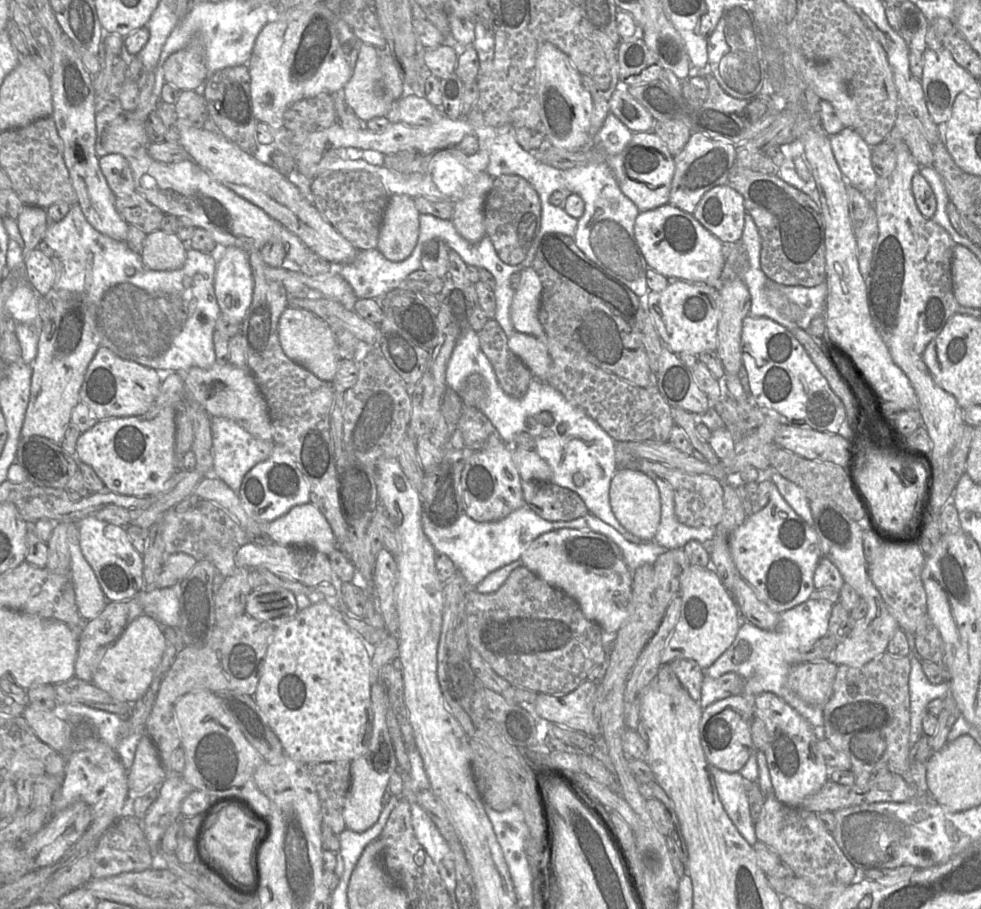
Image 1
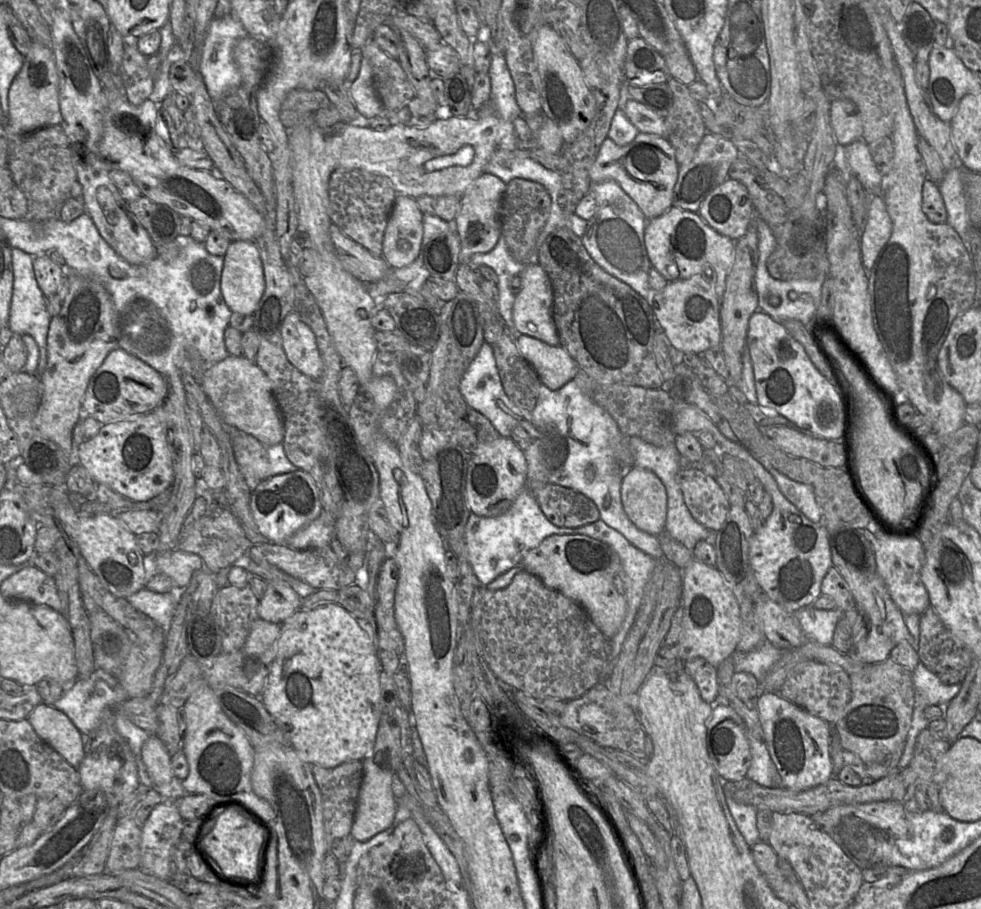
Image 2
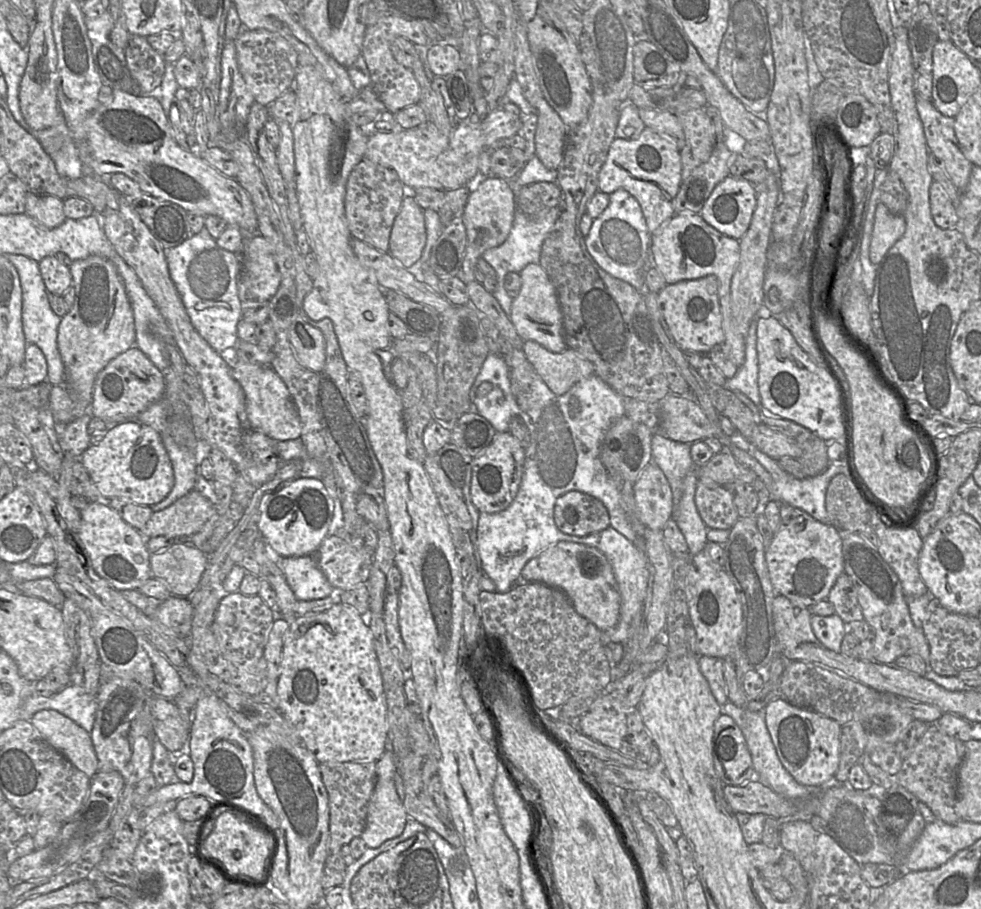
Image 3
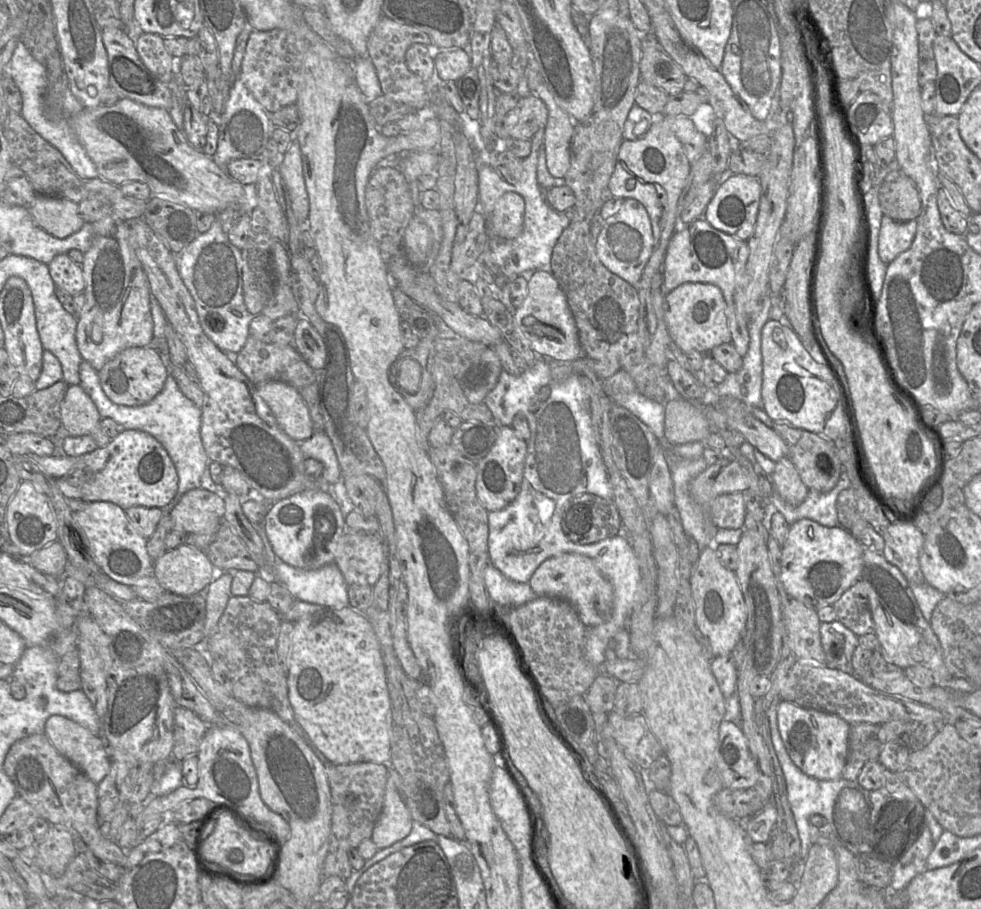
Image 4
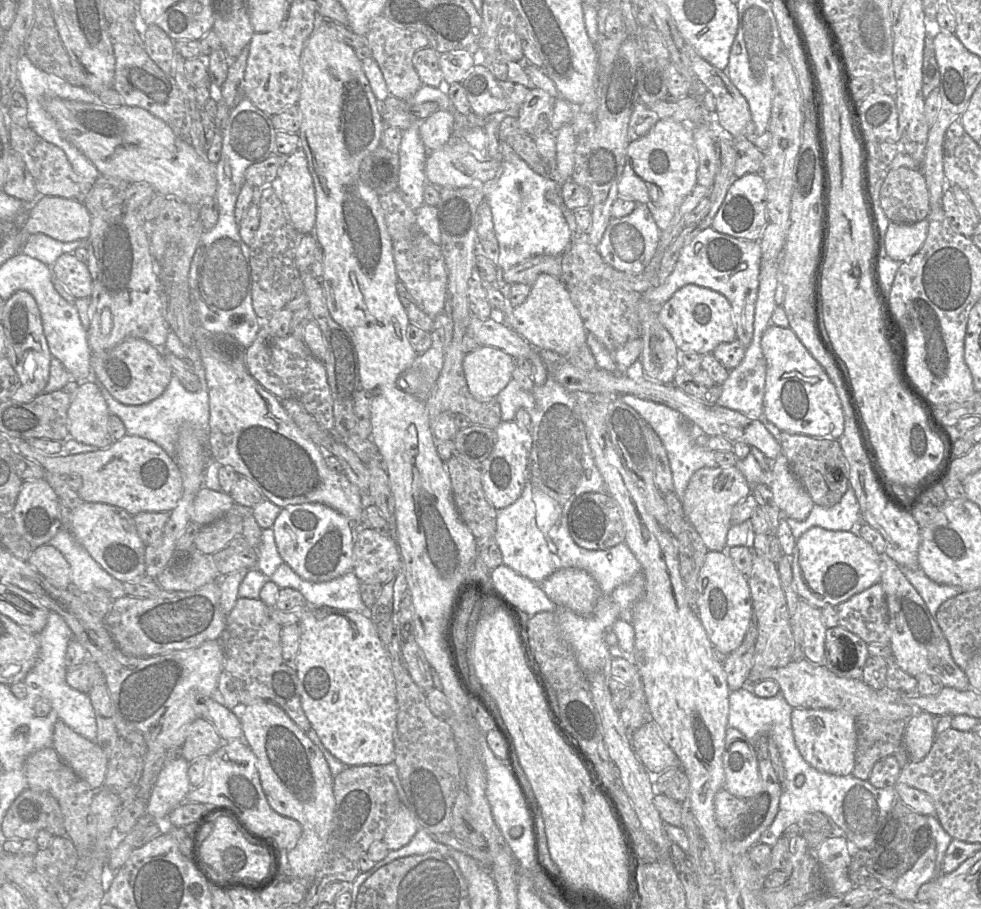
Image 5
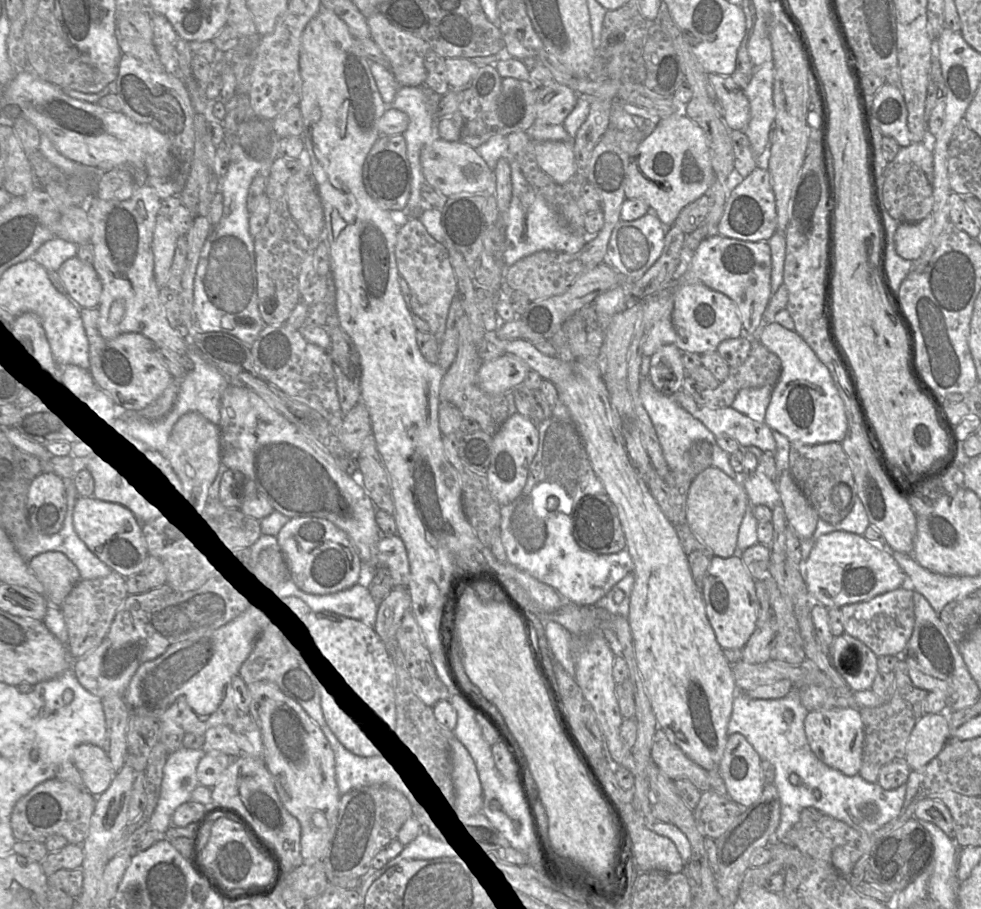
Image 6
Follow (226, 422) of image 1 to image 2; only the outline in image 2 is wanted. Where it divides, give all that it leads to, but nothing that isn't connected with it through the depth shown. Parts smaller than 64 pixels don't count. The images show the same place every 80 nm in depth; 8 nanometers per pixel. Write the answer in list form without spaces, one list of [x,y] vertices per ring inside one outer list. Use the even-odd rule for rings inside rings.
[[[231,429],[235,460],[250,490],[263,480],[298,469],[286,456],[282,443],[266,445],[239,429]]]

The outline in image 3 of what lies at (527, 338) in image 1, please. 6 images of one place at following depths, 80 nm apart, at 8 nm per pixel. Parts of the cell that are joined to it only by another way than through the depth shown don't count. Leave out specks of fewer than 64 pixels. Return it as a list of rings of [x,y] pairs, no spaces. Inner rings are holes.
[[[527,340],[521,350],[556,395],[563,395],[577,382],[595,376],[593,364],[571,349],[553,353],[537,342]]]

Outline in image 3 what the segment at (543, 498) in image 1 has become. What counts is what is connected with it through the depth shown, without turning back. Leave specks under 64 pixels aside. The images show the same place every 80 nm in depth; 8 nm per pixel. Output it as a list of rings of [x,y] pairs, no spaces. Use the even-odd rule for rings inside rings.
[[[578,491],[567,492],[556,500],[554,521],[561,532],[578,537],[610,527],[609,513],[604,504]]]

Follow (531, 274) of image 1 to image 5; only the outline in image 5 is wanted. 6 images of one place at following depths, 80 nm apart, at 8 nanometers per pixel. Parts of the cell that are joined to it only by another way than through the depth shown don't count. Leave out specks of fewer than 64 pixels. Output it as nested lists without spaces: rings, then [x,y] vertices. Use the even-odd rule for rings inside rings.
[[[540,274],[526,300],[513,308],[505,300],[504,313],[508,317],[509,327],[527,340],[535,349],[548,349],[561,356],[569,356],[585,343],[589,333],[573,304],[570,294],[560,279],[549,274]]]

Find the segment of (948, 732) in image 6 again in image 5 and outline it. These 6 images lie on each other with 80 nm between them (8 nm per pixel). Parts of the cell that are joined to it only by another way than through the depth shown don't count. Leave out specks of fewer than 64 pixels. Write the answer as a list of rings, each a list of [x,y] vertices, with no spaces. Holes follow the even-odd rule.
[[[921,711],[911,717],[904,732],[904,746],[909,754],[909,761],[922,760],[931,750],[935,738],[932,714]]]

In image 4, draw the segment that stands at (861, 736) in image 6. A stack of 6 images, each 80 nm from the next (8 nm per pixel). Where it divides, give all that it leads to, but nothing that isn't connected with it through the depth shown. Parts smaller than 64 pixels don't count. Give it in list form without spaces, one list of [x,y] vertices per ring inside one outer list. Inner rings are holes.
[[[781,699],[777,706],[777,724],[789,757],[805,775],[820,781],[841,777],[848,755],[849,723],[835,714],[803,708]]]

